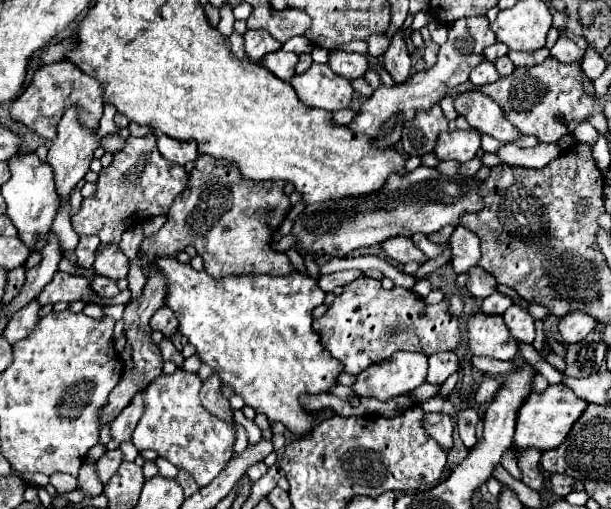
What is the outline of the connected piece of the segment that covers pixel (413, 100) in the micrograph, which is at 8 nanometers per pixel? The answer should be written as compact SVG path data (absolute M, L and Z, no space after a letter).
M468 17L468 19L460 19L454 21L450 25L448 31L448 41L440 47L438 53L438 63L434 67L430 67L424 73L416 73L412 75L406 83L402 85L380 85L372 97L368 97L360 111L356 113L352 125L354 131L364 133L372 139L372 145L376 145L378 149L388 149L394 147L400 141L402 135L402 125L406 119L412 119L416 109L430 109L432 105L436 105L440 101L440 97L446 93L446 89L456 87L458 83L468 81L470 71L484 61L482 51L490 45L496 43L496 37L490 29L488 17Z

